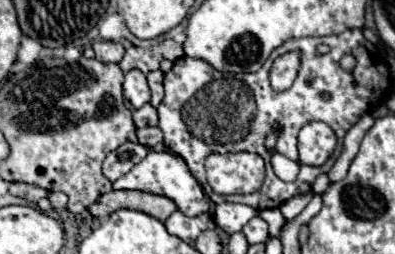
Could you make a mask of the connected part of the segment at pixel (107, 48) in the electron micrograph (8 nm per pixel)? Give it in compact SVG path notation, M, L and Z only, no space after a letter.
M95 41L93 51L95 51L95 59L103 63L119 63L125 53L123 45L113 43L113 41Z

